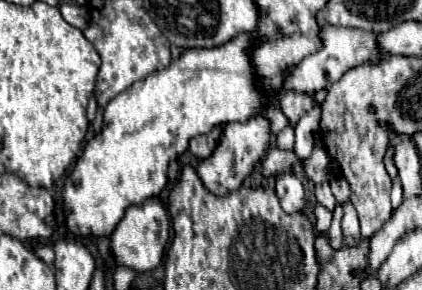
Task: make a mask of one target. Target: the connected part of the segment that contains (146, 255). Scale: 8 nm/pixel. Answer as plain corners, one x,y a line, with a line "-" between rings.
160,197
146,199
142,205
126,209
126,215
112,233
112,253
118,265
132,267
134,271
152,271
162,261
166,241
170,239
170,215

